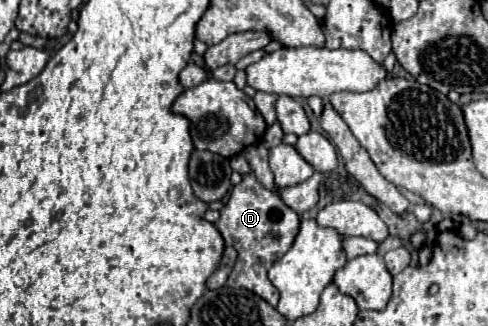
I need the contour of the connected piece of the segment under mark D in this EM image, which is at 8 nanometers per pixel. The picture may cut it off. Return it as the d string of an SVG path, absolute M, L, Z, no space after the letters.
M244 175L242 183L230 191L230 201L220 211L220 219L216 221L218 231L222 233L226 245L232 245L238 251L238 261L228 277L228 287L248 289L262 299L266 299L272 307L278 305L278 291L268 279L268 269L276 259L280 259L290 245L300 227L300 217L278 197L278 193L262 187L254 175Z

